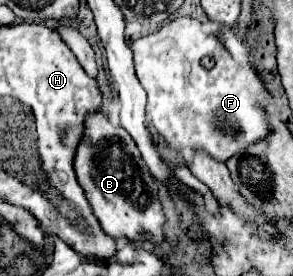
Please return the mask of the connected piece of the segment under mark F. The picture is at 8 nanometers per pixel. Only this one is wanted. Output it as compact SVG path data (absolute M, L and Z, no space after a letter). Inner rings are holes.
M177 18L157 32L135 40L131 46L137 78L147 92L145 112L167 146L175 152L183 148L205 150L211 158L227 162L237 152L271 134L267 120L271 90L253 66L235 62L223 44L217 54L209 54L207 48L213 48L213 34L207 34L203 24L193 18ZM203 56L215 58L211 70L203 68Z

